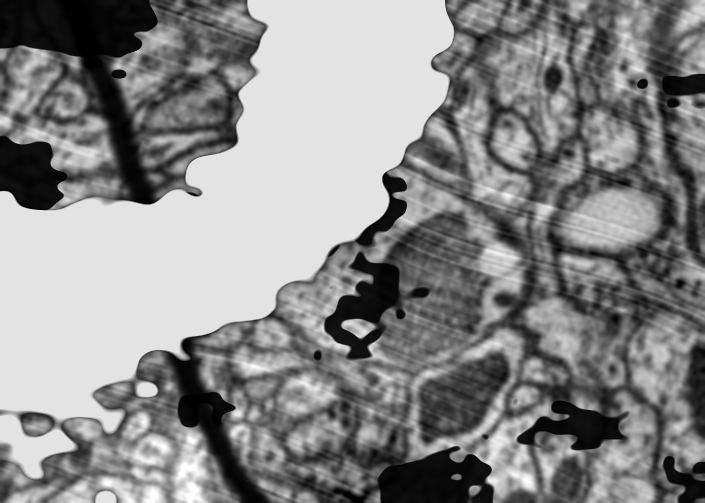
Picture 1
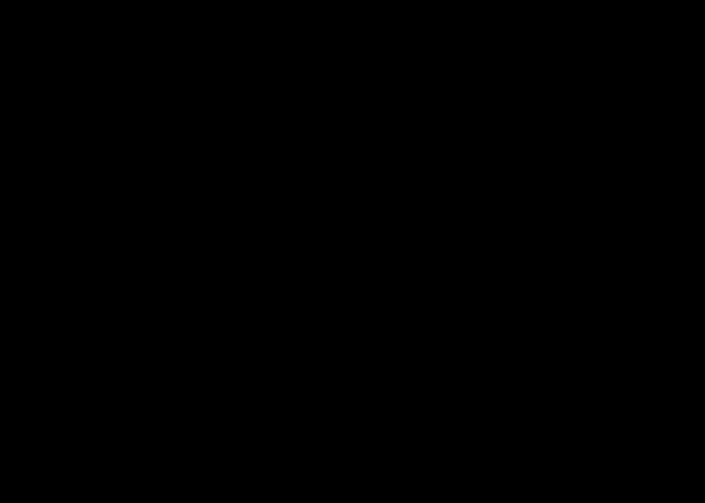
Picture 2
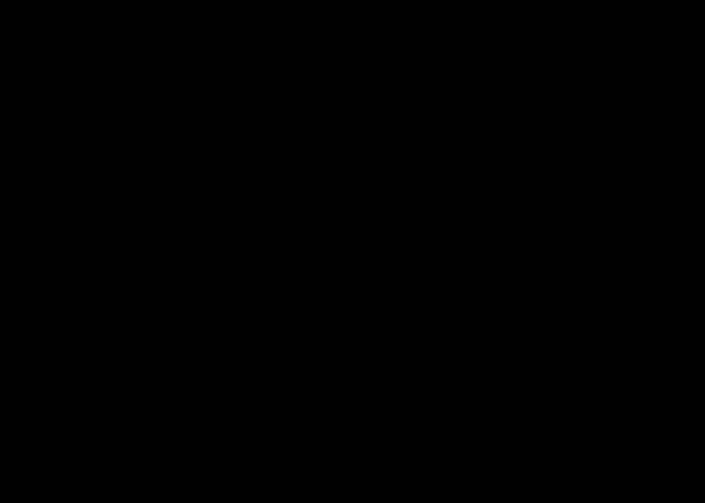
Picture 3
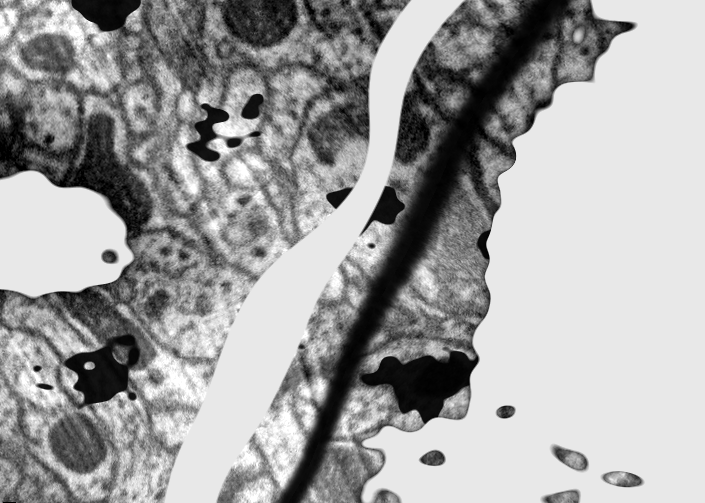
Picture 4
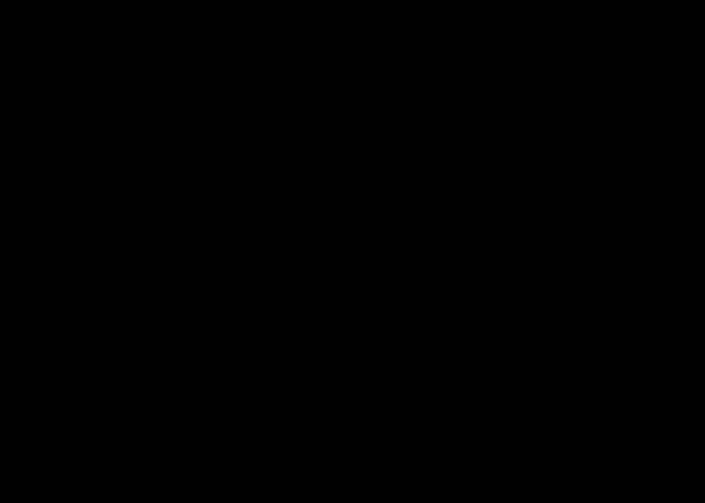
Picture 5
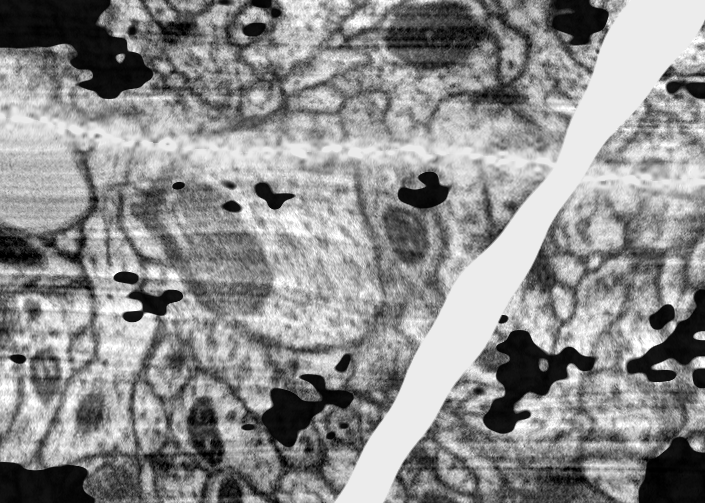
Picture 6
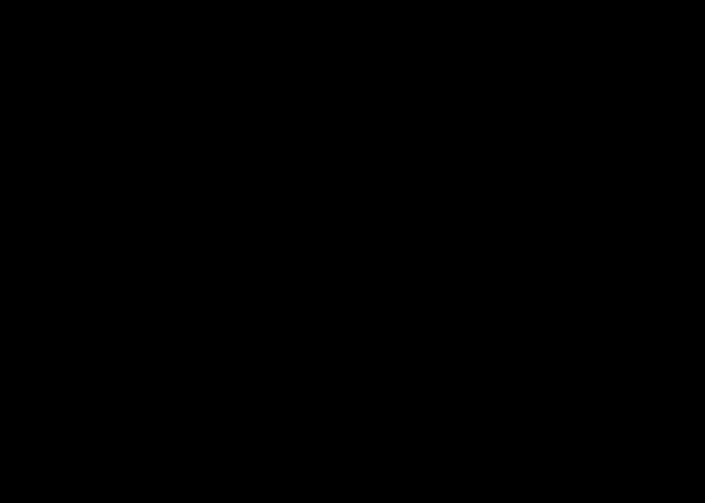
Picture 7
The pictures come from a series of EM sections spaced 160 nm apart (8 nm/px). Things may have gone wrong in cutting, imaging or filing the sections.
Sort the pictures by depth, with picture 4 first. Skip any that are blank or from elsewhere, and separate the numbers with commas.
4, 1, 6

